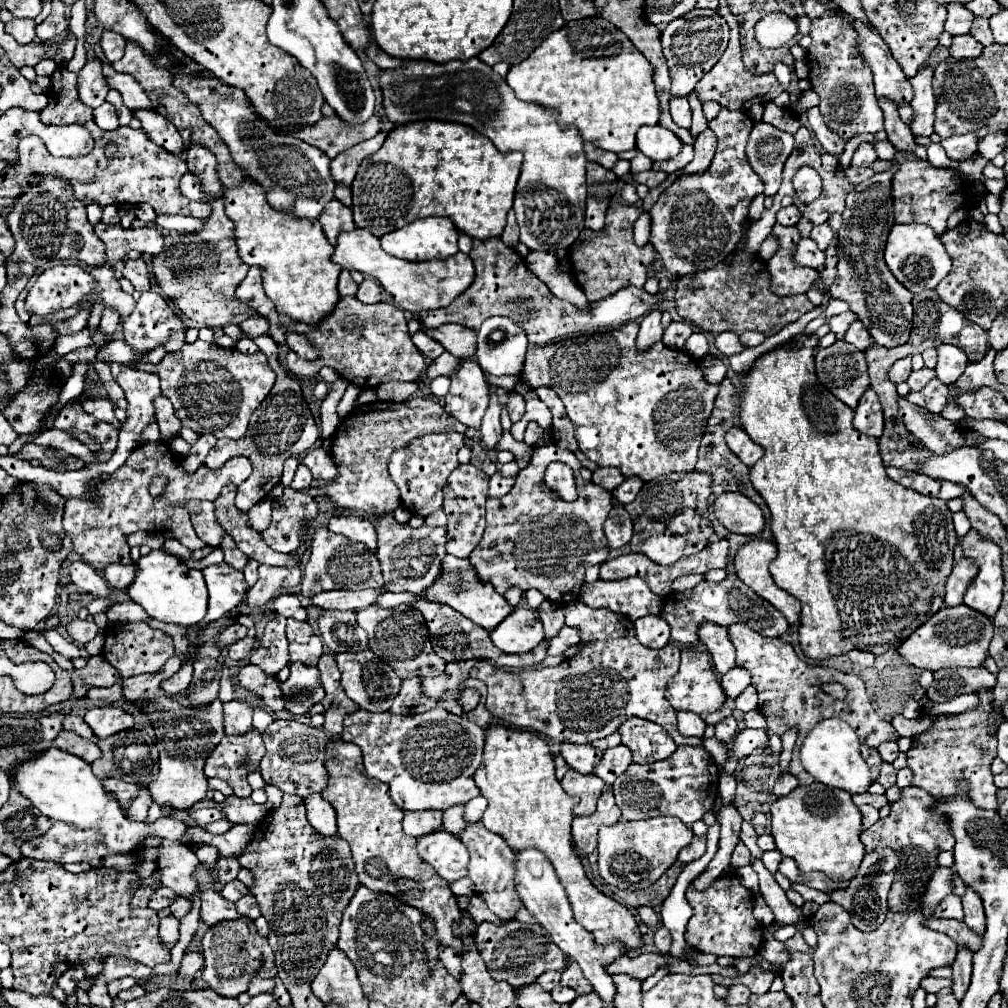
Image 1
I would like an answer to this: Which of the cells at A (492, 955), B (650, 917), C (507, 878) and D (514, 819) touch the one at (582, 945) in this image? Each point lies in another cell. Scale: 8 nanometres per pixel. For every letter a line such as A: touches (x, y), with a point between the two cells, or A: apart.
A: touches (551, 940)
B: apart
C: touches (514, 881)
D: touches (569, 900)

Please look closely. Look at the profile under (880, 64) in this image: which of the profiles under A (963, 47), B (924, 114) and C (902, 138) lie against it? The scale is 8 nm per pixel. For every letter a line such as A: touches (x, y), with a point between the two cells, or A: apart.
A: apart
B: touches (913, 90)
C: touches (889, 99)

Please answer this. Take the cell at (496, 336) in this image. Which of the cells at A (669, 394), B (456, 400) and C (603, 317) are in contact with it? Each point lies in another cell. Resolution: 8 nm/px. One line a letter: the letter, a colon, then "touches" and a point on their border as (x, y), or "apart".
A: touches (524, 361)
B: touches (479, 366)
C: touches (513, 321)

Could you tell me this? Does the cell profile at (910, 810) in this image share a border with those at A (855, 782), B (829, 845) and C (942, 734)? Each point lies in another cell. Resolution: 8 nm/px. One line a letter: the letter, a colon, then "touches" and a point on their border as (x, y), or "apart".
A: apart
B: touches (861, 842)
C: touches (924, 789)

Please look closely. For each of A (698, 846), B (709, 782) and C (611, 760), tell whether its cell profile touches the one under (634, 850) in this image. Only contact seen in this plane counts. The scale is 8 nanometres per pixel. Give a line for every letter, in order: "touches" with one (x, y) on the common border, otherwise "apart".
A: touches (685, 847)
B: touches (657, 816)
C: apart

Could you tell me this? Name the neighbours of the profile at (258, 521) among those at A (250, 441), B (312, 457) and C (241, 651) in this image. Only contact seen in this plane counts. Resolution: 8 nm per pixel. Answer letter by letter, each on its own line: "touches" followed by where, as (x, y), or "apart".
A: touches (257, 503)
B: apart
C: apart

